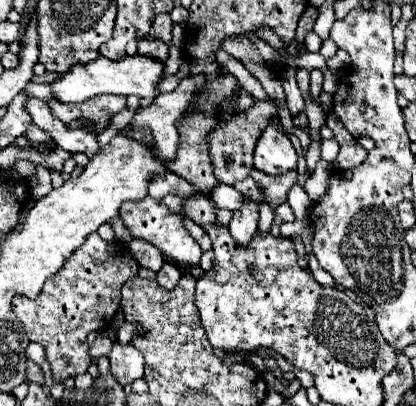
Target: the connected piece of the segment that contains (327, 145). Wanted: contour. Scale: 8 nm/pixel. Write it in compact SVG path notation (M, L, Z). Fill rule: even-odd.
M322 139L322 159L332 163L338 155L338 143L334 139Z

